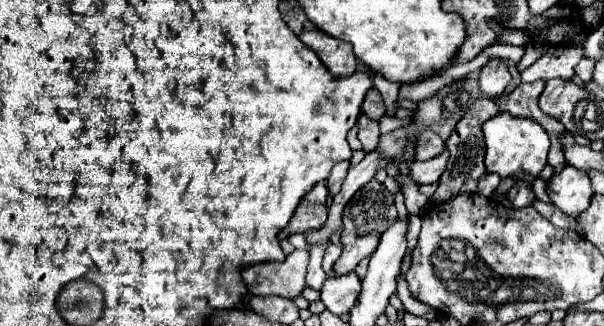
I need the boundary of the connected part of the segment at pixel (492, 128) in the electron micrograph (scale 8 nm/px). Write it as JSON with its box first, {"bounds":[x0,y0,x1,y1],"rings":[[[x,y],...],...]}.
{"bounds":[483,112,551,203],"rings":[[[501,112],[483,124],[483,136],[485,136],[487,172],[495,172],[501,178],[507,178],[509,174],[515,174],[515,172],[527,172],[527,174],[535,176],[537,200],[551,203],[545,192],[545,184],[541,184],[541,180],[537,180],[539,172],[547,164],[547,152],[549,152],[549,136],[541,124],[537,124],[529,118],[513,118],[511,114]]]}

